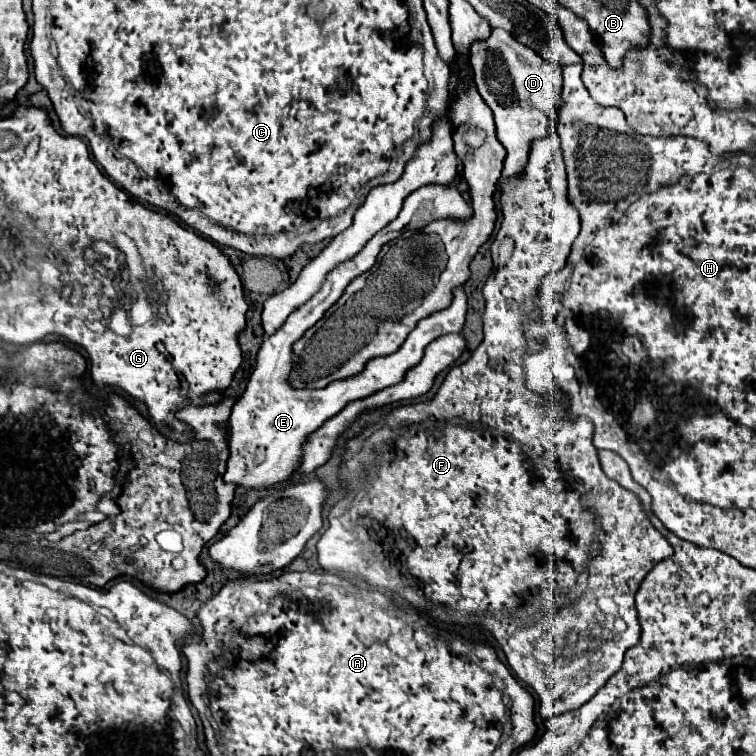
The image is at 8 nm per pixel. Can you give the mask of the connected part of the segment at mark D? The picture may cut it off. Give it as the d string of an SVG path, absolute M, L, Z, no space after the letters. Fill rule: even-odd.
M492 30L488 40L474 44L470 60L478 94L492 110L496 120L496 136L508 152L502 178L518 178L526 170L532 142L554 132L558 126L558 112L562 104L562 70L550 62L542 62L534 50L520 46L520 42L514 42L514 38L502 30Z

